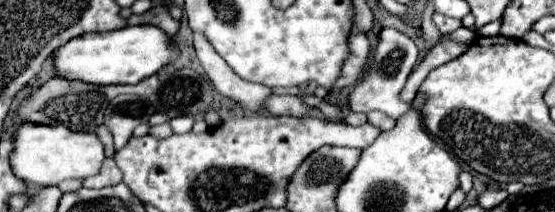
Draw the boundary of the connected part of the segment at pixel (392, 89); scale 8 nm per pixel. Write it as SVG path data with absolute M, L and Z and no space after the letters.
M384 28L378 34L378 44L374 48L372 60L370 60L364 76L358 80L358 84L348 94L348 108L354 112L380 110L380 112L384 112L396 120L400 114L404 114L404 110L408 110L408 104L400 102L398 94L404 88L406 78L412 72L416 58L418 58L418 48L406 34L402 34L394 28Z

